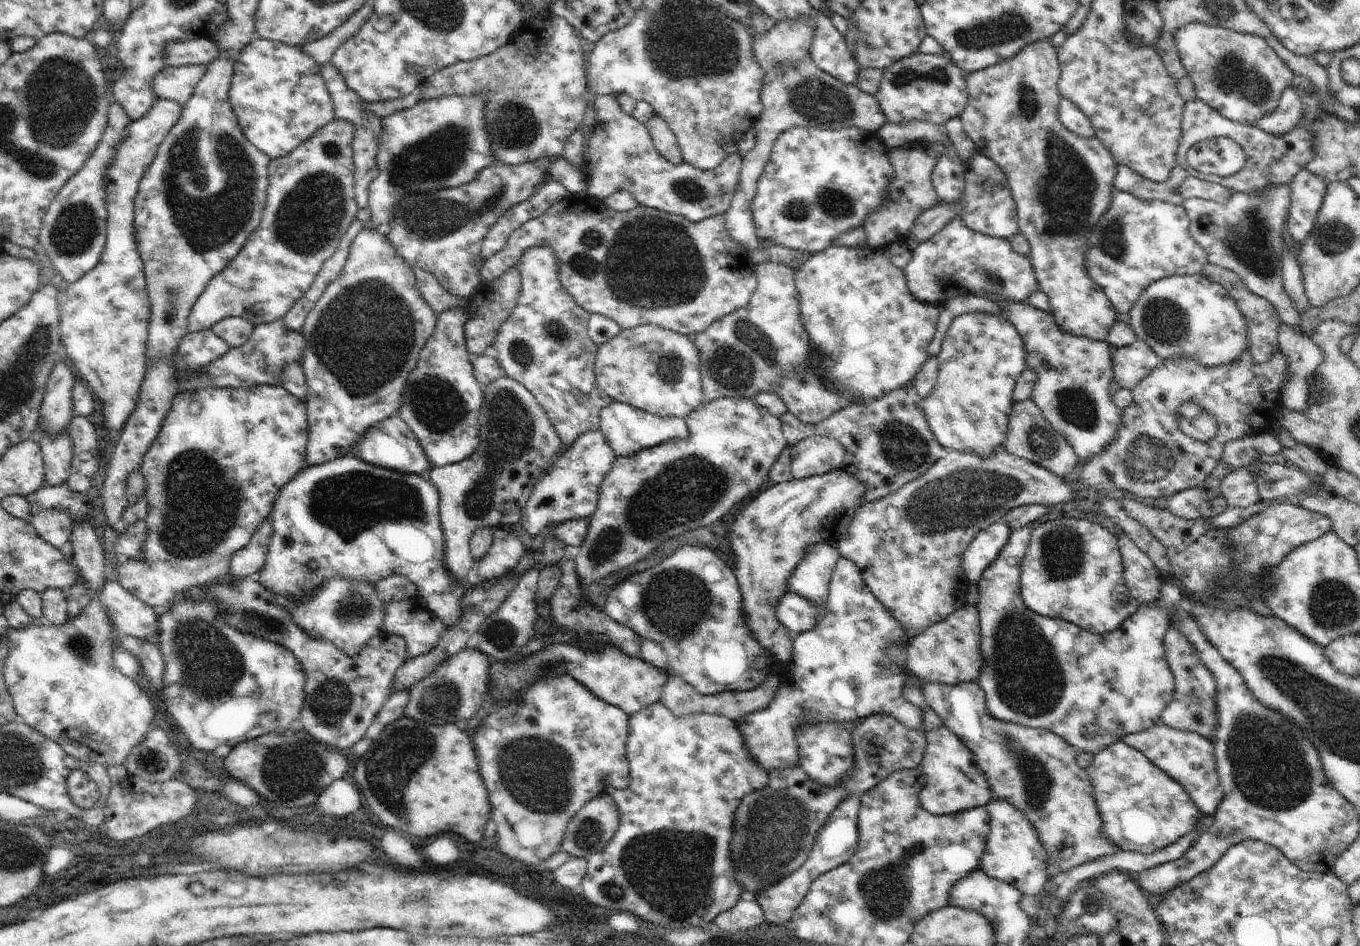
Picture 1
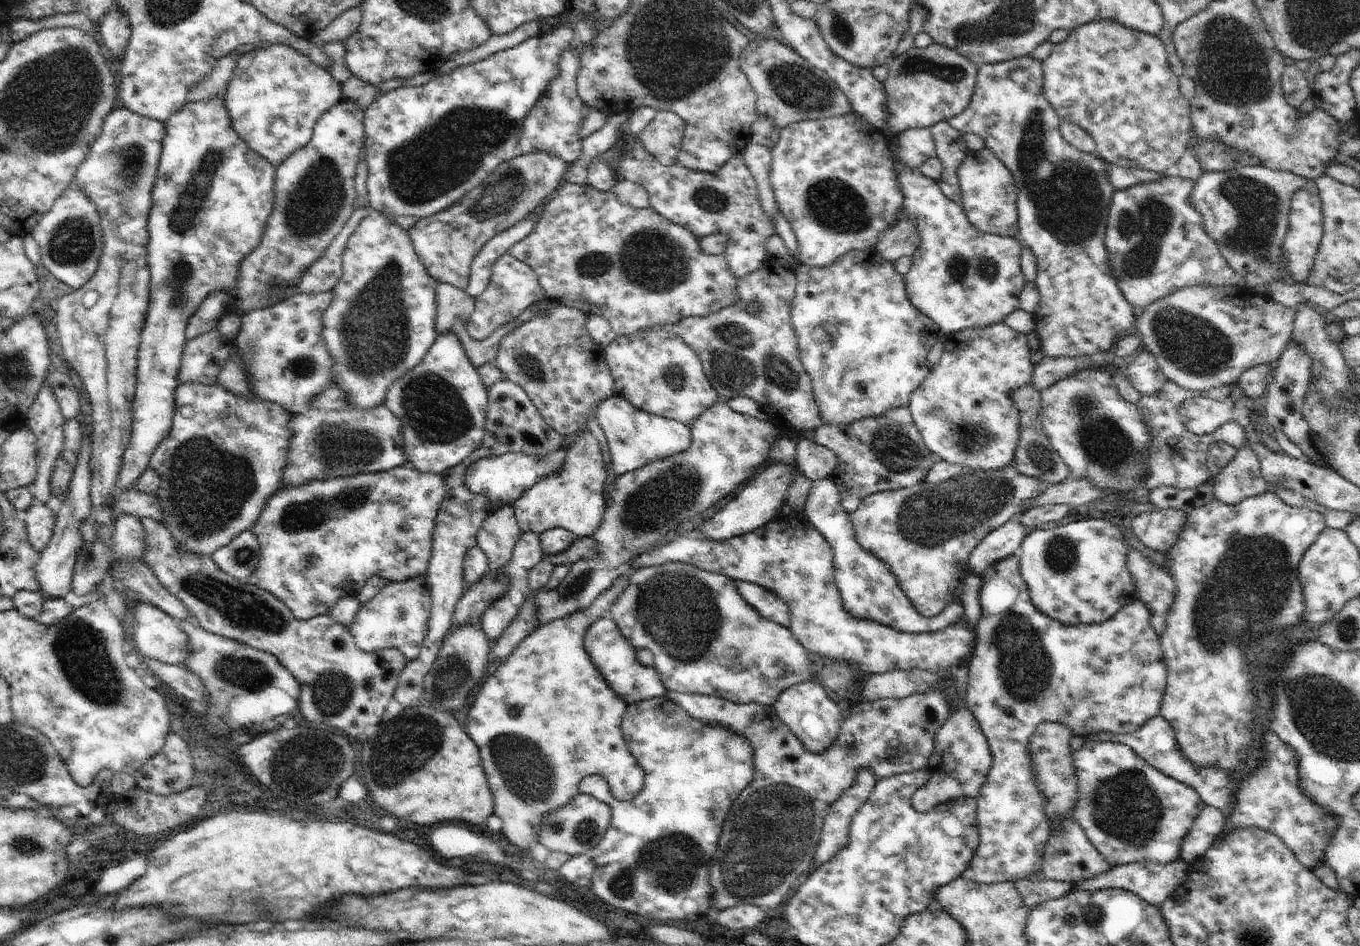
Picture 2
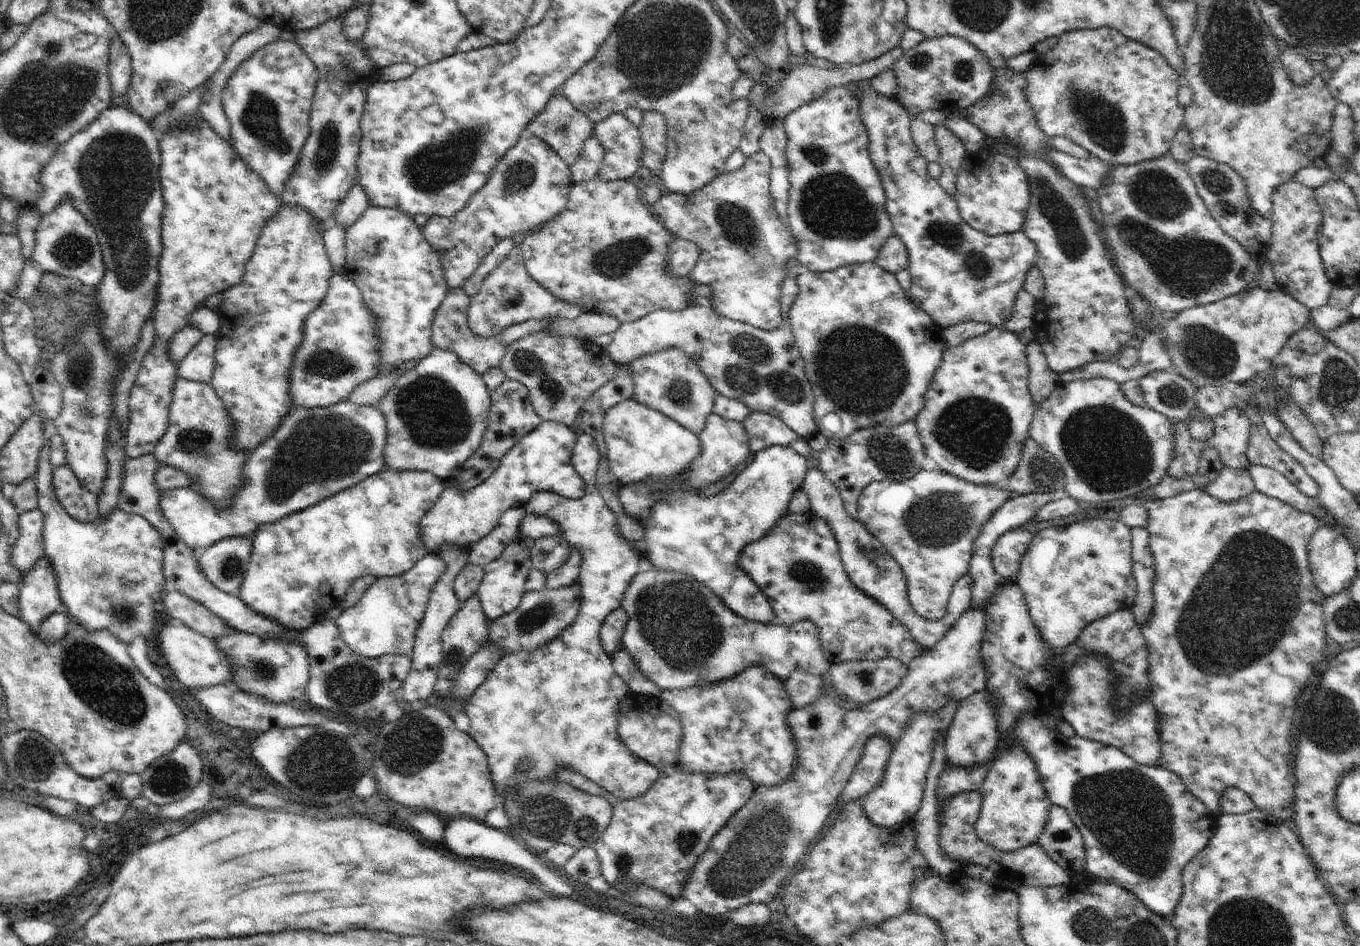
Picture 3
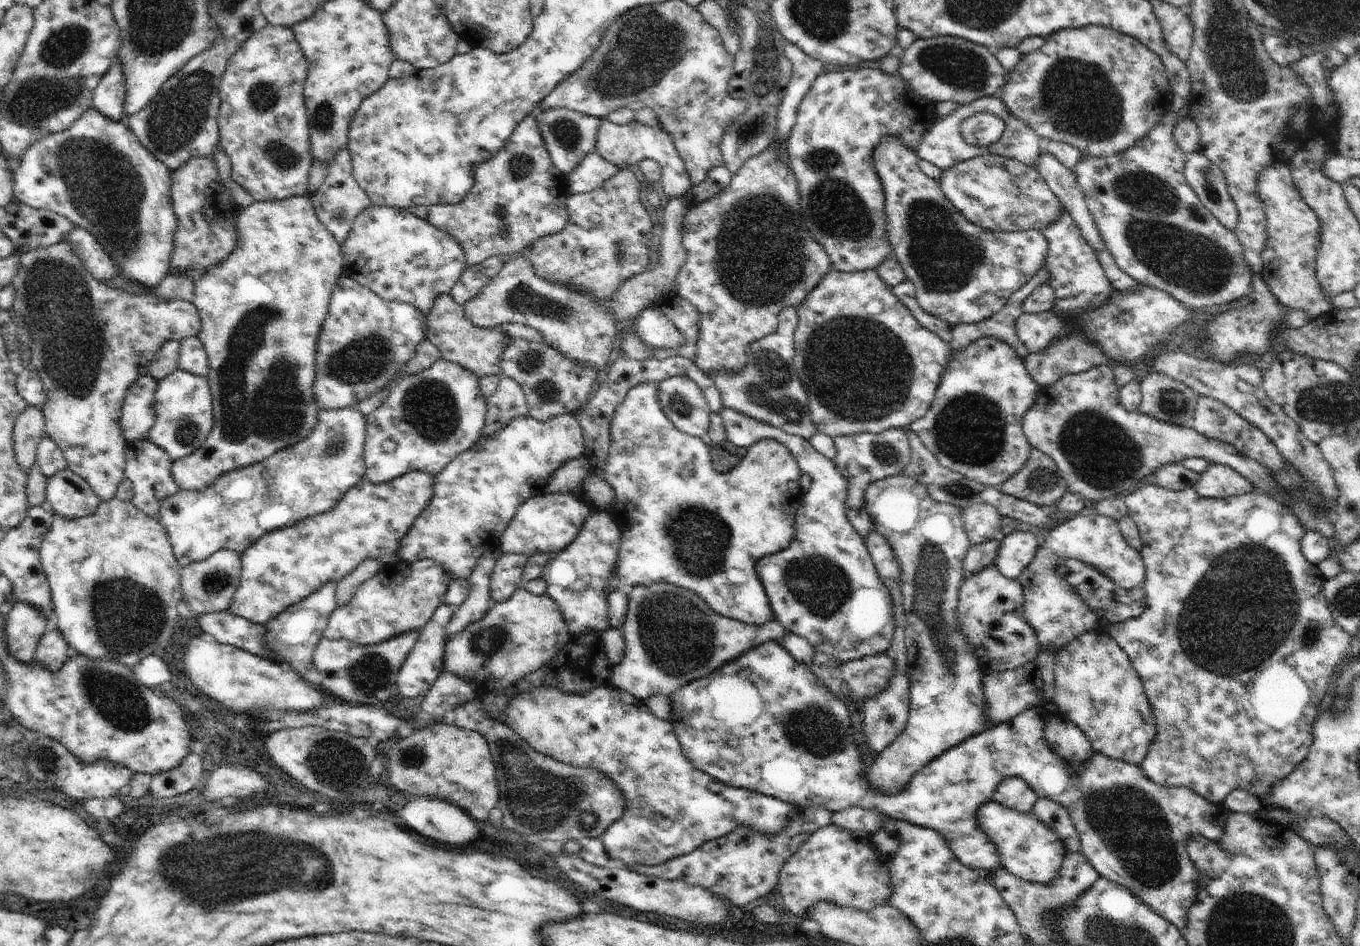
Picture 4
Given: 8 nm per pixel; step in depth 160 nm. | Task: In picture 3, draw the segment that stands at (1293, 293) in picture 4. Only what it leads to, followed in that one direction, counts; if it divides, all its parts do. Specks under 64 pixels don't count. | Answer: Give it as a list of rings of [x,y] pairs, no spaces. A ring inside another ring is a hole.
[[[1290,179],[1278,185],[1271,196],[1273,227],[1268,262],[1272,265],[1276,282],[1282,291],[1308,306],[1311,312],[1327,304],[1333,284],[1328,280],[1319,253],[1319,236],[1323,223],[1322,207],[1315,197],[1315,189]]]

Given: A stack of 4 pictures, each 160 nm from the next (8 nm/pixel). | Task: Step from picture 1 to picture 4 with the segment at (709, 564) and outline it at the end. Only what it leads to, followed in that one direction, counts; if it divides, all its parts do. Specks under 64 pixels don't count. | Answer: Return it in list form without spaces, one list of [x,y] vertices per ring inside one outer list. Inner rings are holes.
[[[675,584],[638,585],[627,592],[627,597],[627,615],[621,626],[625,638],[625,655],[623,661],[613,668],[611,684],[644,702],[648,697],[656,695],[670,696],[679,688],[709,675],[762,643],[774,641],[781,644],[782,639],[791,633],[776,618],[763,625],[753,625],[722,616],[715,613],[695,592]]]

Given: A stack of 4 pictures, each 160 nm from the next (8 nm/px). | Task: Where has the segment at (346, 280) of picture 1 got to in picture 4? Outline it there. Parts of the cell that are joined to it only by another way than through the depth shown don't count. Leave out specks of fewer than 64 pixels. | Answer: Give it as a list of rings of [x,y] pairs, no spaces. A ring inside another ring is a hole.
[[[370,205],[366,210],[363,210],[358,218],[353,222],[352,228],[350,229],[348,238],[346,242],[341,245],[342,254],[344,257],[343,265],[345,268],[343,272],[352,277],[356,282],[363,284],[366,288],[369,288],[374,294],[377,294],[380,298],[386,299],[387,301],[400,301],[401,303],[406,303],[417,308],[427,320],[429,312],[434,306],[435,300],[438,295],[450,293],[454,288],[454,285],[459,281],[462,273],[466,270],[465,264],[465,254],[463,248],[459,245],[457,239],[455,239],[451,234],[432,226],[426,219],[420,219],[412,215],[406,209],[397,209],[396,207],[381,207],[378,205]]]

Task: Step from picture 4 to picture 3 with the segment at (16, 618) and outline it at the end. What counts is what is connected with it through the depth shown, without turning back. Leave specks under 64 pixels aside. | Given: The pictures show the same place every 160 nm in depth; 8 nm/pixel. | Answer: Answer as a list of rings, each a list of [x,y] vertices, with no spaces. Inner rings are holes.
[[[43,554],[23,578],[17,616],[36,632],[41,622],[56,612],[60,603],[62,599],[57,574]]]

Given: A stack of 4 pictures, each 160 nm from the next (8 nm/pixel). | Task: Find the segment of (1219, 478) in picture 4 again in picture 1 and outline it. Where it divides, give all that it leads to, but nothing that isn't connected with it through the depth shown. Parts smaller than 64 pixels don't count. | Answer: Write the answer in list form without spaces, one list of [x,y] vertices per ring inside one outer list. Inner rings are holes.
[[[1246,466],[1226,474],[1220,482],[1220,492],[1227,507],[1248,508],[1262,501],[1256,479]]]

